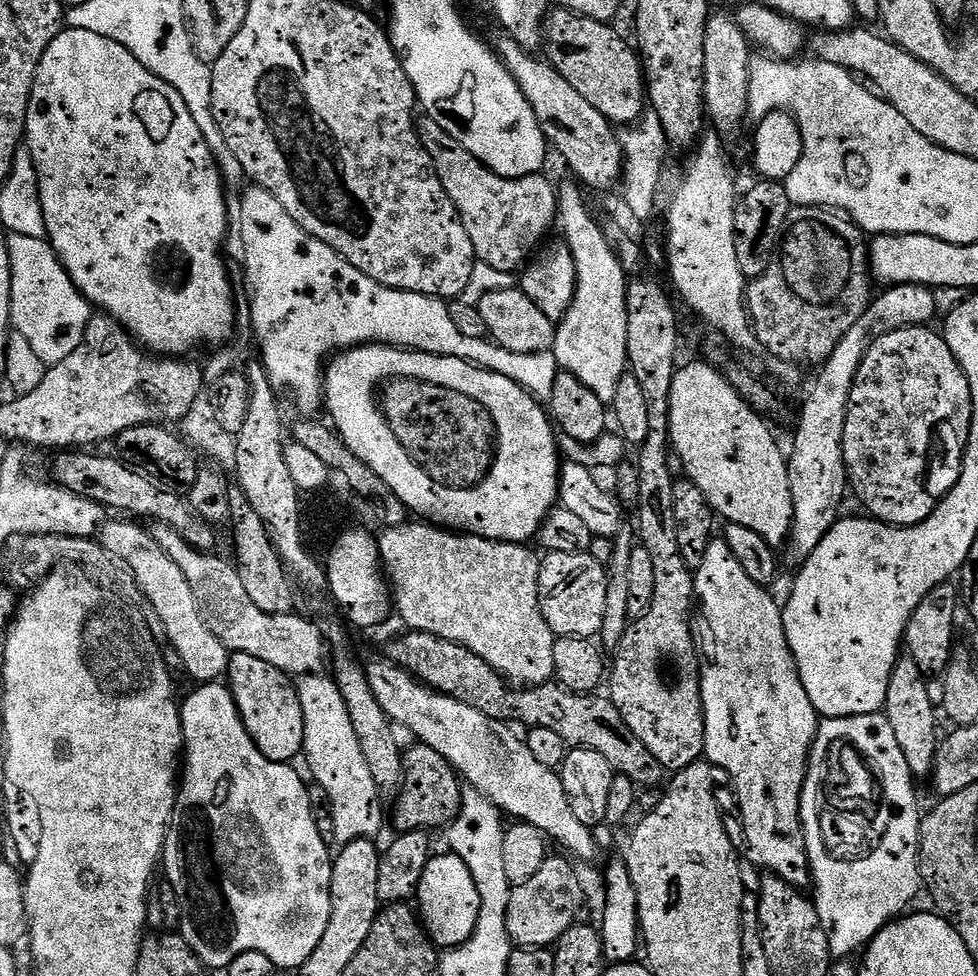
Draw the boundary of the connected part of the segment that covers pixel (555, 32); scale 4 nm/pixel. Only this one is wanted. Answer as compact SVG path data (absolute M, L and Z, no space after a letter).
M553 8L544 21L542 48L545 53L548 51L548 63L582 94L582 98L586 98L586 102L590 102L590 106L594 106L594 110L598 110L598 114L607 118L609 124L632 126L646 112L642 60L637 49L631 43L628 45L612 27L611 23L586 18L569 8Z

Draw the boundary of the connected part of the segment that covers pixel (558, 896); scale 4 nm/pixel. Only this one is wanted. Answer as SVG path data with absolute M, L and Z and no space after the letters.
M555 854L549 855L538 874L534 874L534 878L513 887L510 906L506 906L506 930L513 945L522 948L547 948L555 945L562 938L562 934L566 934L566 930L570 930L577 923L580 880L572 869L573 861L568 860Z

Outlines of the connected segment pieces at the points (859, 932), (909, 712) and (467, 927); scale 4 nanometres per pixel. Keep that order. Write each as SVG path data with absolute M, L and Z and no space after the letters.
M824 744L816 750L816 760L808 760L808 773L804 779L804 790L800 799L800 821L804 827L804 841L808 855L808 871L811 883L816 884L814 903L818 910L820 924L826 930L826 938L830 942L830 954L833 958L848 958L851 952L859 953L873 938L891 921L901 914L907 913L914 902L908 899L908 832L895 832L888 836L888 842L879 848L876 858L863 860L861 863L845 866L836 864L824 851L821 841L821 819L819 813L818 783L824 776Z
M907 654L901 655L890 674L890 686L882 712L888 716L891 729L894 730L899 747L906 757L907 765L916 778L928 778L936 761L938 735L936 736L936 714L938 708L932 705L932 692L924 672L918 670L918 662Z
M451 854L433 855L422 874L414 900L415 903L420 903L418 915L424 925L424 931L437 949L461 948L470 938L470 934L474 934L474 926L478 926L480 909L478 886L474 886L470 866L466 866L462 858Z

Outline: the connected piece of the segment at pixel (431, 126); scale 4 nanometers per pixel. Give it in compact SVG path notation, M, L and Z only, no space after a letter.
M424 118L416 125L416 132L420 135L422 146L426 154L434 162L434 170L438 174L438 182L442 182L442 190L450 194L450 202L458 210L462 218L462 226L466 226L466 234L470 234L470 242L474 242L476 259L486 266L494 266L494 270L515 273L523 269L529 263L530 257L545 243L544 235L547 234L558 220L556 198L558 195L557 185L551 184L544 174L535 176L523 176L521 180L507 180L498 174L494 174L474 154L470 154L438 122Z

